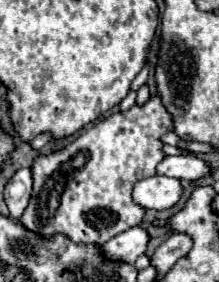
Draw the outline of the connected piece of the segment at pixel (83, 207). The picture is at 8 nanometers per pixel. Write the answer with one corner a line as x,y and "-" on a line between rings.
152,96
144,106
132,106
128,112
116,112
100,120
98,124
82,132
66,148
50,156
40,156
32,166
34,192
20,222
26,226
26,230
32,230
42,238
64,234
68,240
76,244
96,244
96,246
102,246
116,234
140,224
140,220
144,218
144,208
134,204
132,188
138,180
154,176
156,164
164,158
160,136
170,130
172,130
172,116
162,106
160,96

